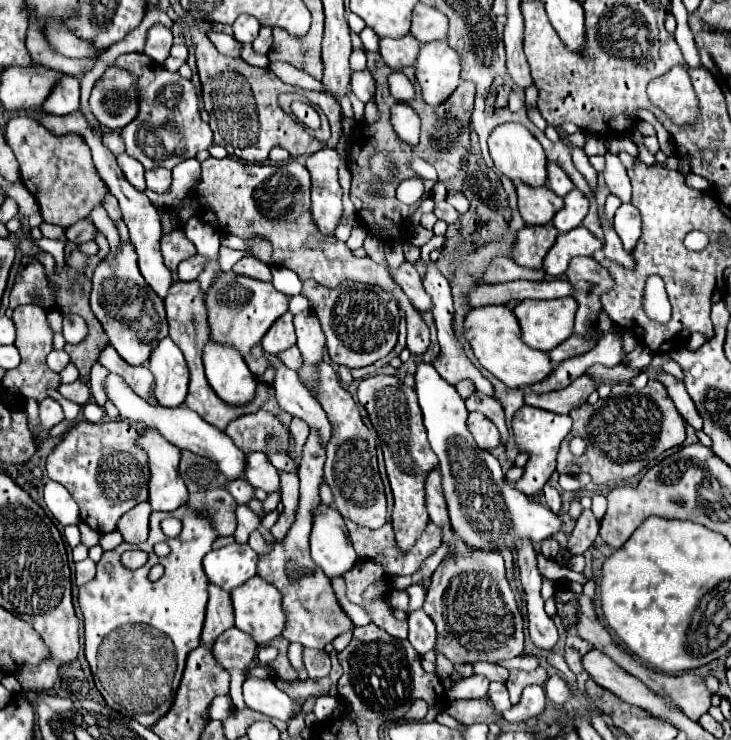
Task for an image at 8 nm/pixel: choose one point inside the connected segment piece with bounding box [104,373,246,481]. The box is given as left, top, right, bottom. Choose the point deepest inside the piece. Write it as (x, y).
(182, 427)

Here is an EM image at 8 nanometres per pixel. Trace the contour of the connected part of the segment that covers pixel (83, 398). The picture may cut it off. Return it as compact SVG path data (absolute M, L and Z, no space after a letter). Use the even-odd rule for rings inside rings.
M80 379L74 381L74 383L70 383L70 385L60 385L58 391L60 391L62 397L66 397L66 399L78 403L78 405L86 405L88 399L90 399L88 385L84 381L80 381Z

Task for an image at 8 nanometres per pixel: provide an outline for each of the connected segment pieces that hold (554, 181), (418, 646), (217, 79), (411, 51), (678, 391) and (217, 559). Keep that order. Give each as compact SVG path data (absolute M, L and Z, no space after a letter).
M548 163L548 183L546 185L548 185L550 191L558 193L560 197L564 197L568 191L574 189L568 175L558 165L552 165L552 163Z
M422 609L414 611L414 613L410 613L408 623L410 623L408 641L412 643L412 647L420 655L432 651L434 649L434 641L436 641L436 629L434 629L434 625L424 625L424 623L430 623L428 615Z
M208 21L192 23L190 25L190 41L194 45L194 55L196 55L196 65L198 65L198 75L202 83L202 99L204 99L204 109L208 111L210 117L210 127L214 131L214 143L222 145L230 157L242 159L246 163L262 163L268 159L268 153L272 147L282 147L286 149L292 157L300 155L312 155L324 147L336 147L340 135L342 135L342 125L340 125L340 105L338 101L328 95L328 93L314 93L314 91L302 91L304 97L310 97L310 103L318 105L324 115L330 121L332 135L326 143L314 139L312 135L306 133L302 125L298 125L290 115L286 115L278 103L276 97L282 91L298 91L298 87L282 83L268 67L252 67L242 59L234 59L230 55L222 55L214 43L208 39L212 25Z
M404 35L400 39L380 39L380 55L394 71L414 65L418 51L420 41L416 41L412 35Z
M662 373L662 375L658 377L658 381L662 381L664 387L668 389L668 393L670 393L670 397L672 397L676 409L680 411L680 415L682 415L696 431L702 429L702 419L700 419L700 415L698 415L694 403L690 401L690 395L688 395L688 391L684 389L684 385L682 385L680 381L676 381L674 377L670 377L668 373Z
M232 543L218 551L210 551L204 557L204 573L210 583L224 591L232 591L256 575L256 561L258 555L248 543Z

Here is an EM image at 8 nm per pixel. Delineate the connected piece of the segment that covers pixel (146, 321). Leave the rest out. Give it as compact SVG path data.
M120 241L116 253L108 255L96 265L92 277L92 313L102 323L112 347L128 365L146 365L154 347L168 335L168 321L162 299L148 287L136 265L136 251L132 241Z

